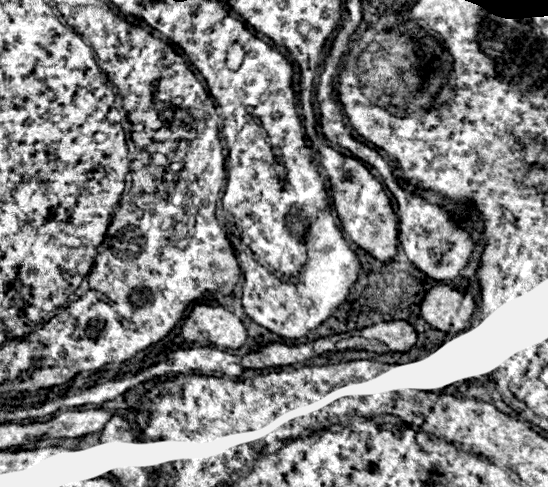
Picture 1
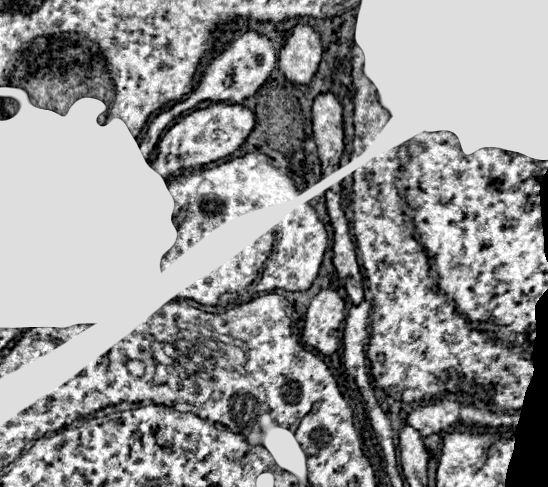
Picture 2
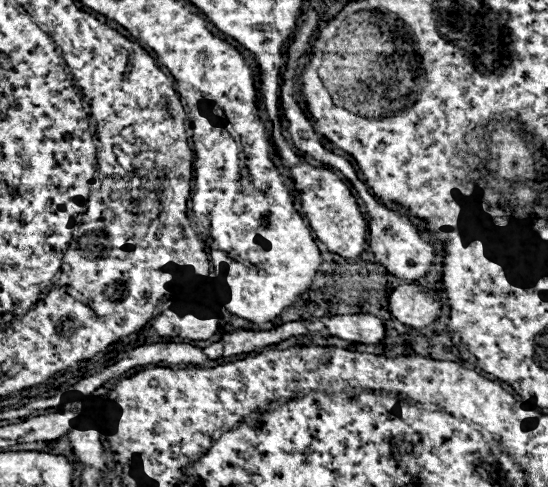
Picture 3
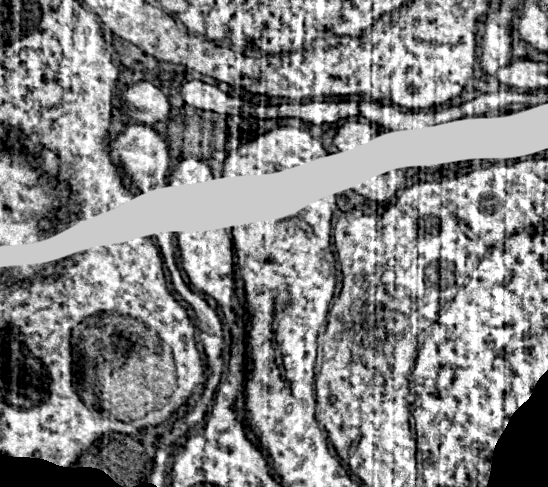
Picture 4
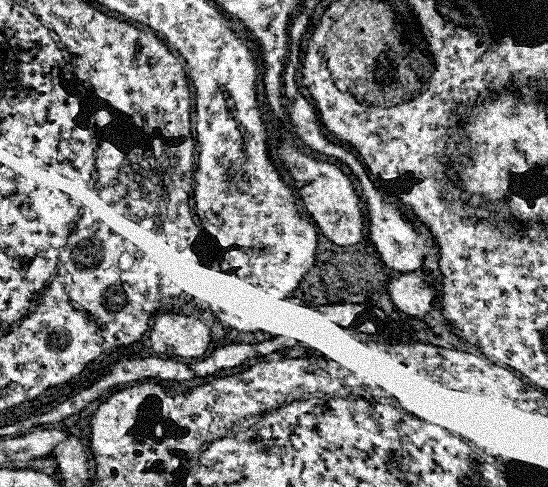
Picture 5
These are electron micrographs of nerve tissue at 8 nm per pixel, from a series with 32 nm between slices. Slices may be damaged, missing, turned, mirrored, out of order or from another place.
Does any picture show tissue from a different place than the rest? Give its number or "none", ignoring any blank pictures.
none

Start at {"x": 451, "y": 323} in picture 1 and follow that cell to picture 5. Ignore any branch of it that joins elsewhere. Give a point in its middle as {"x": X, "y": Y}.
{"x": 411, "y": 293}

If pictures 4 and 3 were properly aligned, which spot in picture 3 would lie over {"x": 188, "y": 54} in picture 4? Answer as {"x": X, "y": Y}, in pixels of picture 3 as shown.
{"x": 387, "y": 368}

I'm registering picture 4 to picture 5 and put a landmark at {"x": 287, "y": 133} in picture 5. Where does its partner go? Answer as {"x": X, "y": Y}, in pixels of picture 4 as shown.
{"x": 233, "y": 327}

